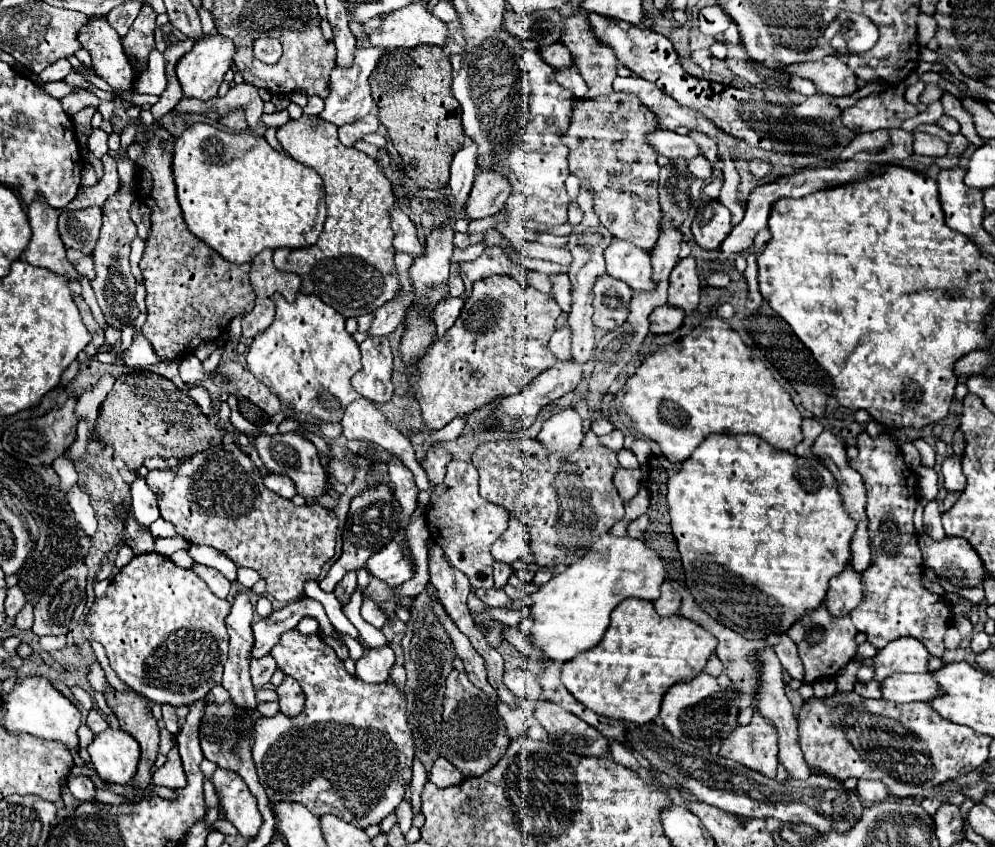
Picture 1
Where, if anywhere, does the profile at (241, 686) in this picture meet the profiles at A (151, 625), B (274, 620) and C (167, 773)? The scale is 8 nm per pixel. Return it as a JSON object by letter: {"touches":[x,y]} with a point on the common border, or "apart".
{"A":{"touches":[228,643]},"B":{"touches":[253,639]},"C":"apart"}

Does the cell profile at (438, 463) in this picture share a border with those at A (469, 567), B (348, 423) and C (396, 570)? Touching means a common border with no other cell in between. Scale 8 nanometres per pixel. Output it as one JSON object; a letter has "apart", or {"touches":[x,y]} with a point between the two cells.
{"A":{"touches":[445,473]},"B":{"touches":[424,472]},"C":"apart"}

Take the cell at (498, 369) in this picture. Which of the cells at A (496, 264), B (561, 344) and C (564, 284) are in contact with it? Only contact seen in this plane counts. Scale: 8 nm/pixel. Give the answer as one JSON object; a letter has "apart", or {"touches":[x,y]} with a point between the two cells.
{"A":{"touches":[488,277]},"B":{"touches":[548,347]},"C":{"touches":[557,304]}}

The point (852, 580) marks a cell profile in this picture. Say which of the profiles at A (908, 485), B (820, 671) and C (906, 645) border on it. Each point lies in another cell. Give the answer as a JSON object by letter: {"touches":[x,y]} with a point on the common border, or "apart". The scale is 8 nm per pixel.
{"A":{"touches":[862,595]},"B":{"touches":[831,614]},"C":"apart"}

